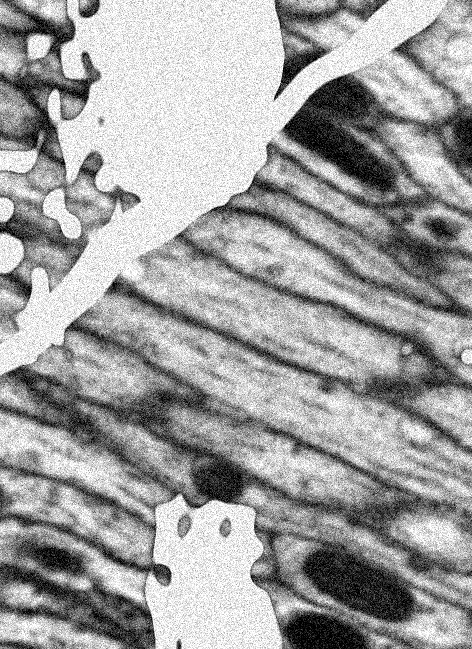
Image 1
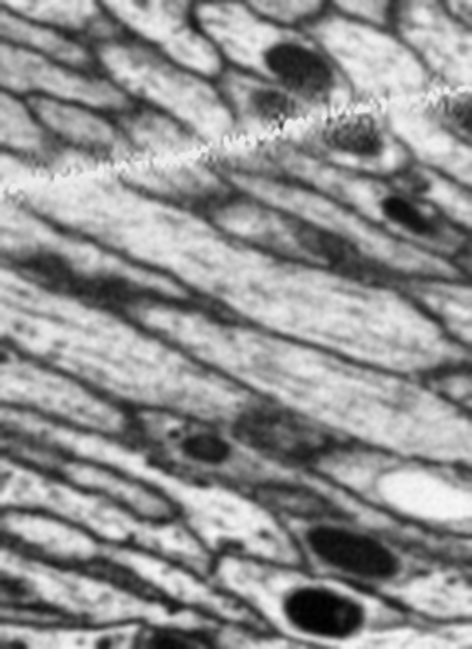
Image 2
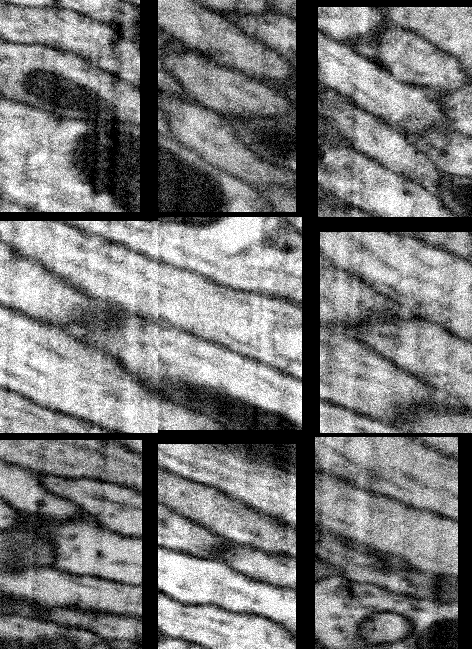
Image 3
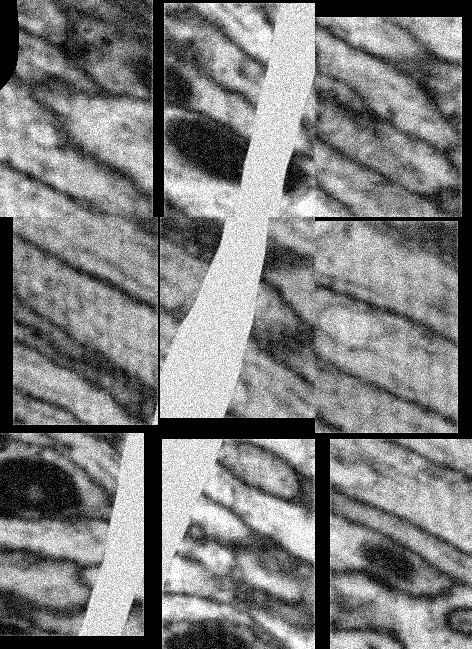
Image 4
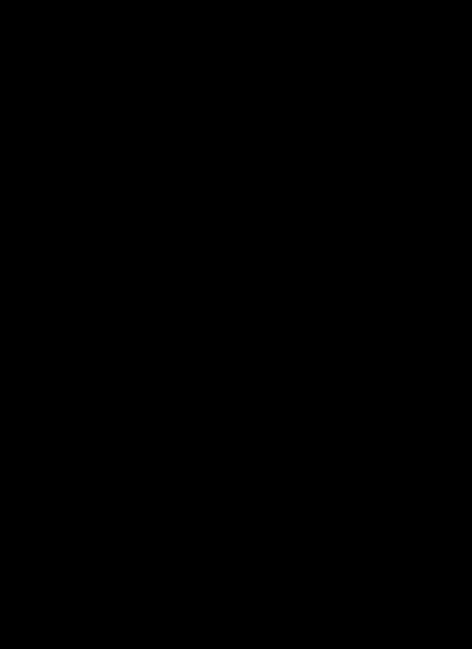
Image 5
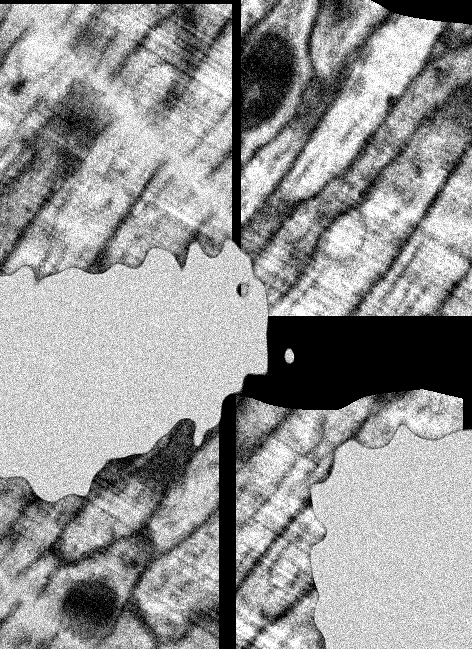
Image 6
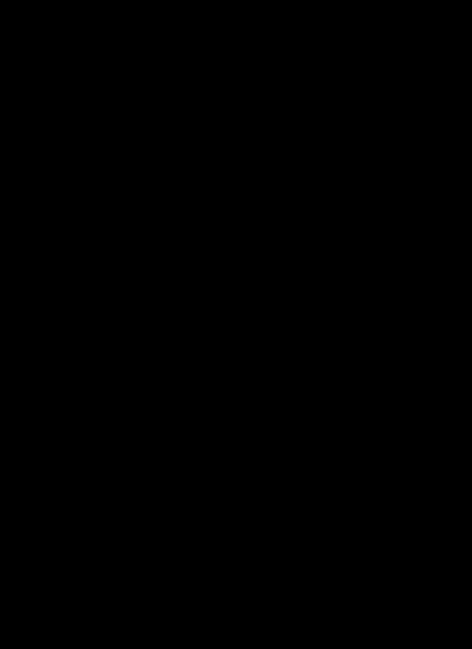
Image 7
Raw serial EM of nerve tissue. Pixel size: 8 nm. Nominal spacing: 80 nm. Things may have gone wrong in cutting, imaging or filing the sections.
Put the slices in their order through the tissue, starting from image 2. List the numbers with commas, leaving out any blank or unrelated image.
2, 1, 6, 4, 3

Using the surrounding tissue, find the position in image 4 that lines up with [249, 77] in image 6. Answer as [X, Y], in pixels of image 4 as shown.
[33, 501]

